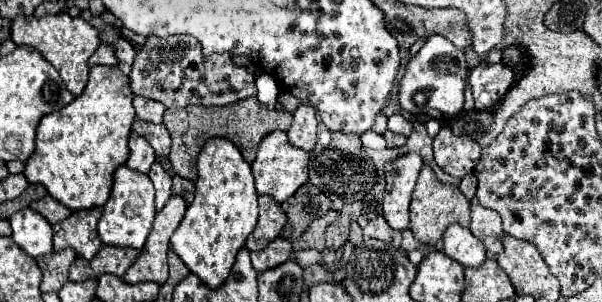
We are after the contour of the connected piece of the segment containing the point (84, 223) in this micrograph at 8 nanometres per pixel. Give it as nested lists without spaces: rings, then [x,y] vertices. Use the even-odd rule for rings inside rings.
[[[101,208],[77,210],[69,218],[53,224],[55,250],[73,248],[81,258],[91,260],[103,246],[97,234],[97,222],[101,218],[101,212]]]

